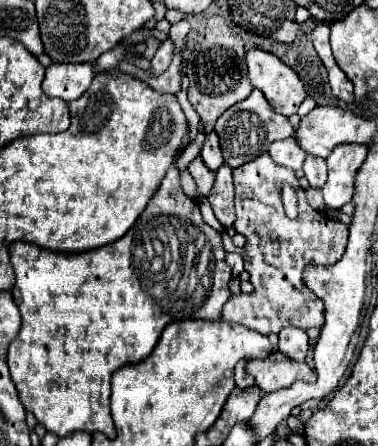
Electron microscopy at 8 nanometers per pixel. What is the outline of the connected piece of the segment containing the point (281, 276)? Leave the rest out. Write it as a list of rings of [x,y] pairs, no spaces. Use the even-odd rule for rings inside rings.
[[[269,153],[237,167],[233,171],[235,183],[235,211],[237,219],[233,229],[247,237],[243,247],[245,271],[251,275],[253,293],[232,295],[223,307],[223,319],[241,323],[247,329],[267,333],[279,333],[283,327],[319,327],[323,325],[323,303],[317,299],[301,281],[301,271],[309,263],[319,265],[335,265],[347,245],[347,225],[339,221],[331,221],[325,213],[309,207],[305,199],[305,191],[299,187],[299,181],[289,167],[277,165]],[[285,183],[295,183],[295,193],[299,199],[299,215],[297,219],[289,219],[283,211],[281,189]]]

